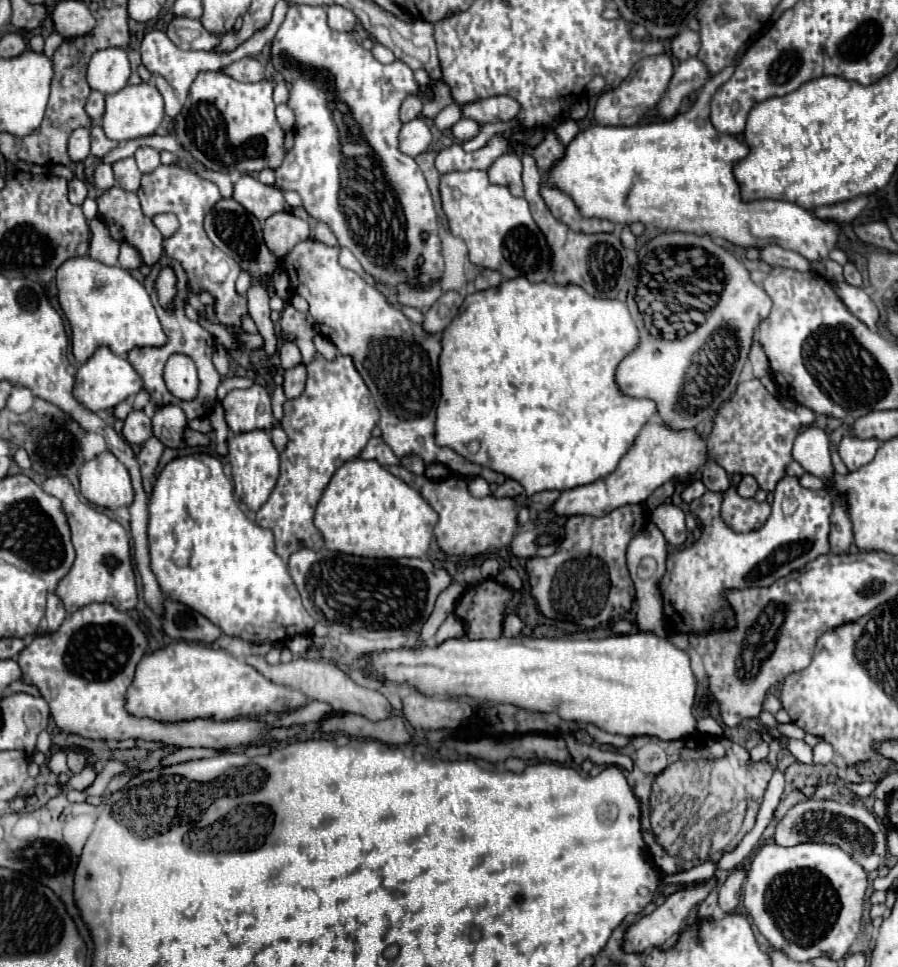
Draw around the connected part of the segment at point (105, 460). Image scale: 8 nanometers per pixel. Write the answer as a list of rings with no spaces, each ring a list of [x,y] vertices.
[[[109,451],[85,461],[79,471],[79,481],[81,495],[97,507],[119,509],[133,503],[129,471]]]

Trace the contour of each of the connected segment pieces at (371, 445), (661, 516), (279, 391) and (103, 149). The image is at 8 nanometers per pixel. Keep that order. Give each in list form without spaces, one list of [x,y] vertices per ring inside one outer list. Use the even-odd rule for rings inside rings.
[[[371,437],[367,447],[361,453],[363,459],[373,459],[381,465],[401,465],[401,459],[389,449],[389,445],[385,445],[385,441],[381,437]]]
[[[659,505],[653,511],[653,523],[663,531],[671,545],[681,545],[687,539],[685,513],[677,505]]]
[[[281,385],[275,387],[275,391],[273,391],[273,395],[271,395],[271,401],[273,401],[273,415],[275,415],[277,419],[281,419],[281,417],[283,417],[283,403],[287,401]]]
[[[101,125],[91,127],[91,155],[93,155],[93,157],[103,159],[103,157],[105,157],[111,149],[115,149],[115,147],[117,147],[117,141],[107,139]]]

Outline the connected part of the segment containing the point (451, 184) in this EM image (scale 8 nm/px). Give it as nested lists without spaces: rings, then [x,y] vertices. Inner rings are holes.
[[[453,171],[441,177],[441,197],[443,211],[449,221],[449,229],[455,237],[463,239],[469,247],[469,259],[477,267],[497,269],[505,279],[527,277],[533,283],[551,281],[551,253],[541,235],[537,223],[531,217],[529,203],[525,197],[513,197],[509,189],[501,185],[491,185],[487,179],[487,171]]]

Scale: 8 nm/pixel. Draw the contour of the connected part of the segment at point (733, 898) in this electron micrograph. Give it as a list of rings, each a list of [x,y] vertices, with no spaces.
[[[735,869],[727,877],[727,881],[717,889],[719,891],[719,907],[721,907],[721,911],[729,913],[739,905],[741,893],[743,893],[743,883],[745,883],[745,871]]]

